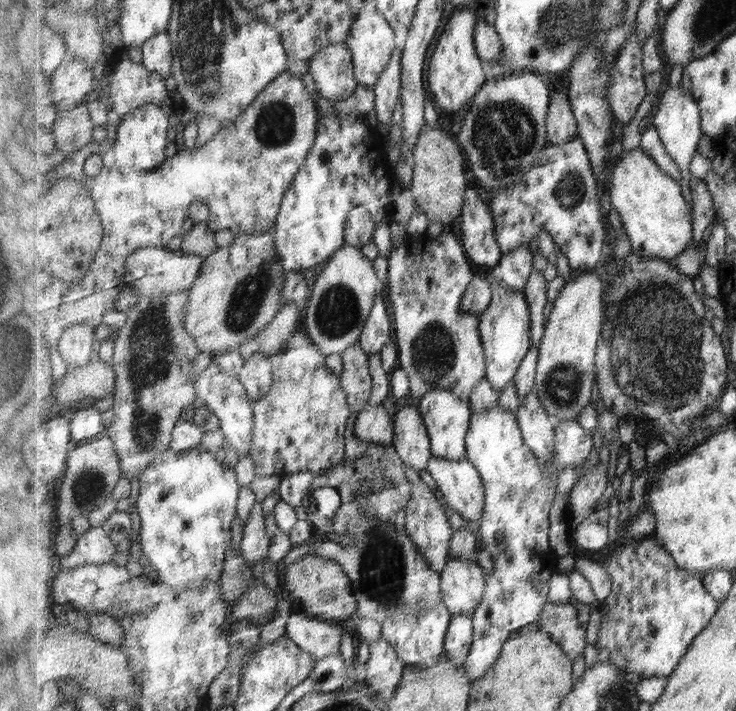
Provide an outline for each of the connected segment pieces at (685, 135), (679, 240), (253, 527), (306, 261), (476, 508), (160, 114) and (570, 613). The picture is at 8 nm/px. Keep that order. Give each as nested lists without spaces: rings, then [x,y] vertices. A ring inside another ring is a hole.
[[[681,84],[677,87],[668,87],[660,98],[653,123],[665,145],[664,150],[679,165],[683,176],[685,178],[691,177],[691,174],[689,174],[691,162],[693,162],[693,156],[697,154],[697,144],[699,144],[699,140],[704,134],[701,126],[702,114],[699,100],[692,94],[691,90]]]
[[[636,147],[629,153],[621,152],[621,157],[614,165],[607,181],[607,202],[619,213],[628,240],[632,246],[631,252],[641,255],[644,259],[661,259],[673,262],[693,244],[693,216],[691,204],[683,196],[681,184],[667,173],[661,171],[657,162],[645,154],[641,147]]]
[[[258,505],[252,510],[252,515],[243,528],[243,537],[240,543],[240,552],[251,567],[268,558],[272,542],[269,542],[267,530],[265,530],[265,517],[263,508]]]
[[[362,112],[355,116],[345,116],[343,119],[336,115],[320,114],[318,133],[315,144],[310,150],[304,166],[297,174],[296,182],[285,194],[280,214],[276,220],[273,232],[276,236],[277,253],[280,254],[282,266],[286,272],[303,271],[305,268],[321,268],[332,256],[346,244],[346,222],[354,209],[363,206],[369,210],[371,218],[376,223],[390,220],[395,212],[394,202],[389,203],[389,190],[397,183],[395,172],[387,164],[384,132],[378,127],[365,127]]]
[[[432,457],[427,470],[446,504],[465,521],[482,519],[486,503],[484,479],[468,458],[449,460]]]
[[[148,104],[124,115],[118,125],[114,144],[115,162],[119,168],[129,171],[159,169],[165,162],[165,148],[169,146],[168,130],[170,110],[166,104]]]
[[[546,602],[537,624],[542,631],[556,639],[571,659],[582,657],[587,648],[584,615],[575,606]]]

